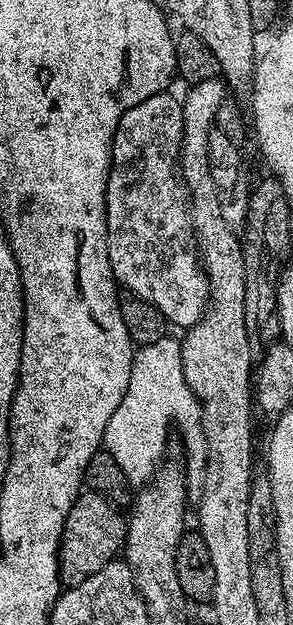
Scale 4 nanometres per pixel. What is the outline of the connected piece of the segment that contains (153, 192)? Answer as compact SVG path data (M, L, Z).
M165 91L158 95L150 95L150 99L142 99L138 107L130 107L122 115L122 119L116 128L116 134L112 140L112 166L108 168L108 178L106 179L106 191L104 192L104 202L106 203L106 231L108 232L108 254L110 255L110 267L112 275L121 286L124 285L129 294L133 297L141 297L146 303L150 303L164 316L169 326L181 325L181 330L187 331L193 325L199 323L204 317L204 311L210 304L210 290L208 287L208 277L205 275L200 264L196 239L194 236L194 217L190 212L190 198L188 190L184 187L184 182L178 172L178 162L180 159L180 144L182 143L182 101L179 96L171 97L171 92Z

